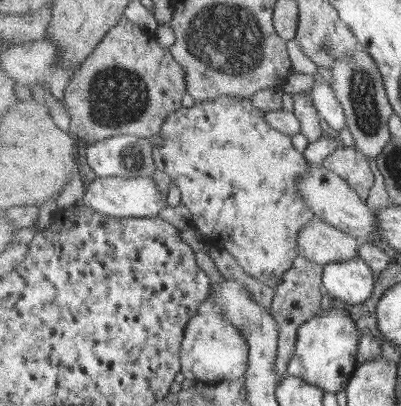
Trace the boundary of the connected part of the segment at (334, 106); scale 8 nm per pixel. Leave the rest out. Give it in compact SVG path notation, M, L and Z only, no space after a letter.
M317 76L314 86L307 94L310 94L319 114L327 121L334 133L346 128L347 118L344 108L338 96L324 79Z

